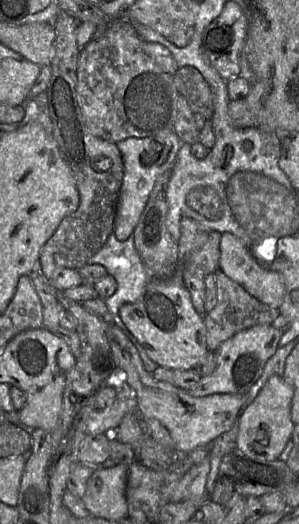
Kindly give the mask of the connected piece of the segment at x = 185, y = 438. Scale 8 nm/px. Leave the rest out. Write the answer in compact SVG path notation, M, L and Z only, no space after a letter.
M113 322L109 323L106 336L116 363L122 373L122 380L132 389L137 399L141 417L157 420L170 434L174 446L185 452L206 446L228 431L246 402L247 394L213 394L194 397L188 390L175 387L167 382L157 381L143 366L135 345Z

